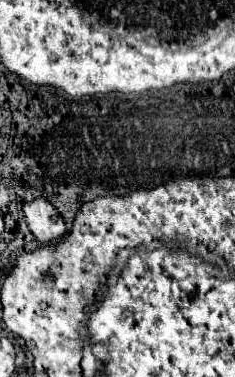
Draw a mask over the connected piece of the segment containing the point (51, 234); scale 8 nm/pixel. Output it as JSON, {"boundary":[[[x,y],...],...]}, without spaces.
{"boundary":[[[35,198],[33,202],[23,204],[23,212],[29,230],[41,244],[47,244],[65,234],[63,218],[45,198]]]}

